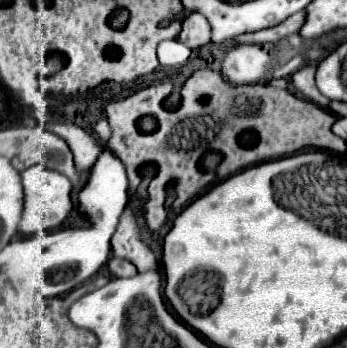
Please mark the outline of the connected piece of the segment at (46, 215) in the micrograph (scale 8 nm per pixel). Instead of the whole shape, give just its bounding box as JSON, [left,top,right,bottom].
[19,165,71,235]

